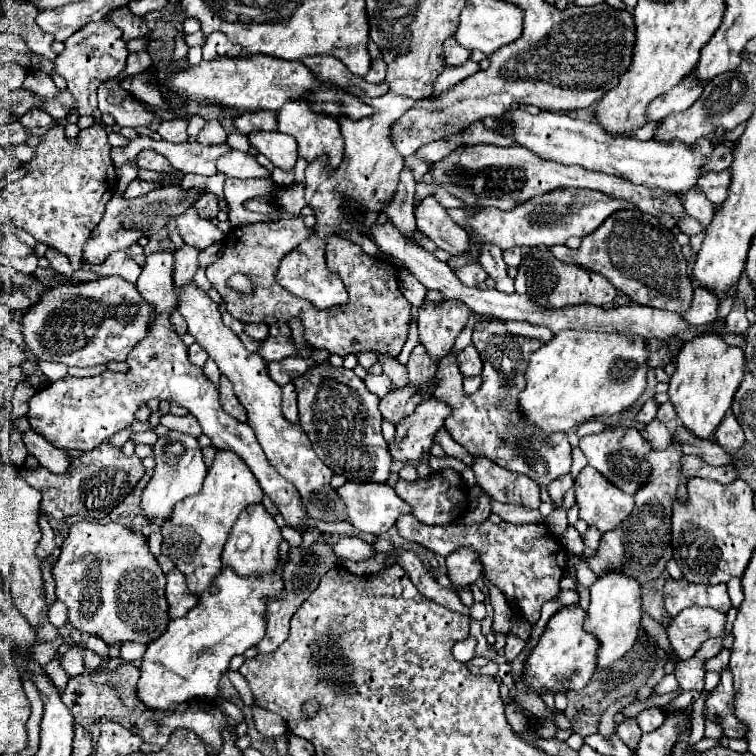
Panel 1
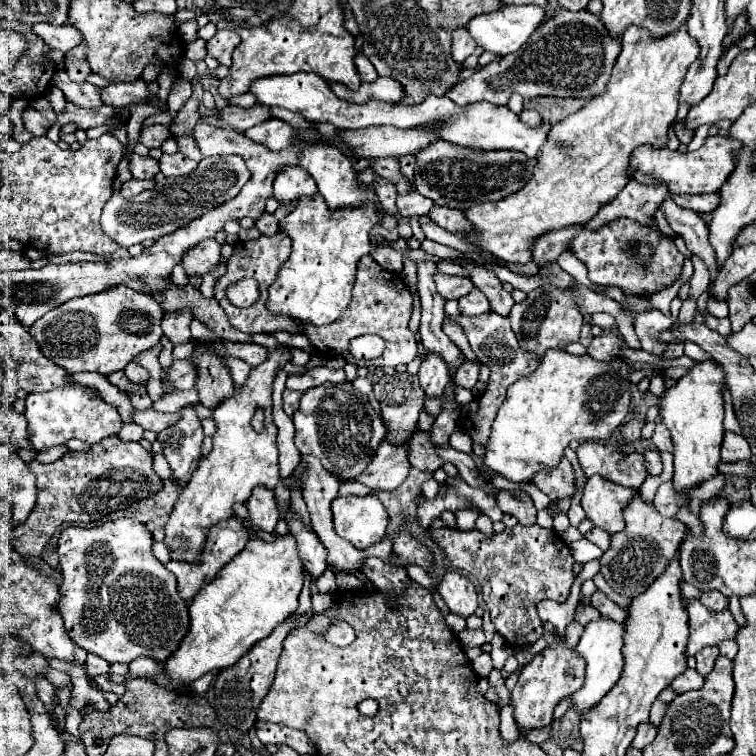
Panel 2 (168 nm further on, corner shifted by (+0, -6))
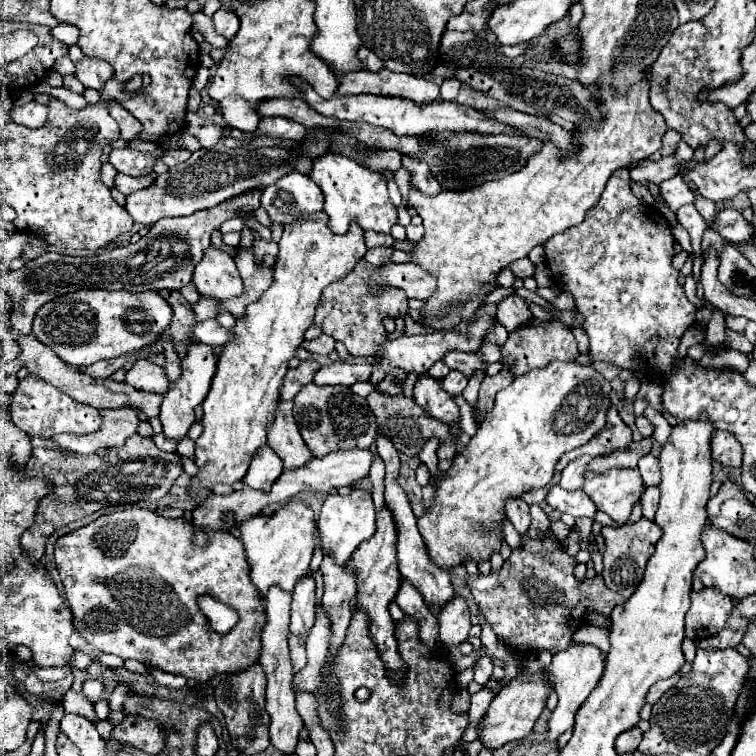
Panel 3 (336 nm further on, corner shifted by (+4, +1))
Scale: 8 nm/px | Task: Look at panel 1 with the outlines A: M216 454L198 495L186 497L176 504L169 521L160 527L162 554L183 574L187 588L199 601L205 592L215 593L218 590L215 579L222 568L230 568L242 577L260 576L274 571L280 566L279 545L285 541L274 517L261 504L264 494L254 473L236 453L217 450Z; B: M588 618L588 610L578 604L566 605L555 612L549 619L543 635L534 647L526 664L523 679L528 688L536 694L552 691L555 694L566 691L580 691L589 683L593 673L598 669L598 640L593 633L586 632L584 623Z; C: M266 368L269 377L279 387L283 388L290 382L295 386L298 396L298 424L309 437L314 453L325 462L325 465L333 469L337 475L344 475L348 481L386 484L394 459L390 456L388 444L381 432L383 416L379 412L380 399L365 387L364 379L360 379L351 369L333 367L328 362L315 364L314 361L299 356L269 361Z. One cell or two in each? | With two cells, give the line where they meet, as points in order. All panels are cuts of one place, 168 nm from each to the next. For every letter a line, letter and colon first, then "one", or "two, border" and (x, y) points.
A: two, border (260, 503), (251, 504), (236, 519), (220, 554), (222, 567)
B: one
C: two, border (316, 364), (302, 374), (289, 381)

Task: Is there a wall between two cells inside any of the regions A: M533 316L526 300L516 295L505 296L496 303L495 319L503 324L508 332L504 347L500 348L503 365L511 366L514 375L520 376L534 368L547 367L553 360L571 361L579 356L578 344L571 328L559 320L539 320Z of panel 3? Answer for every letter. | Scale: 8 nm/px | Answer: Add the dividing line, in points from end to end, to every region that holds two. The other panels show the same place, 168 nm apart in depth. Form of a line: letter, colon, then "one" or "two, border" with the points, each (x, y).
A: two, border (533, 316), (527, 322), (521, 323), (508, 333)

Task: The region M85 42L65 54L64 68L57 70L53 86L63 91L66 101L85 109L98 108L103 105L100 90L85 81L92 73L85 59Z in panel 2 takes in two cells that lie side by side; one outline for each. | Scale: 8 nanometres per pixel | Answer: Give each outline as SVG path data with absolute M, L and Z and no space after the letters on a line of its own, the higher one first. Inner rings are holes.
M85 42L65 54L64 68L68 77L76 82L82 82L92 73L85 59Z
M65 68L57 70L53 78L53 86L63 91L66 101L85 109L98 108L103 105L100 90L87 81L76 82L68 77Z

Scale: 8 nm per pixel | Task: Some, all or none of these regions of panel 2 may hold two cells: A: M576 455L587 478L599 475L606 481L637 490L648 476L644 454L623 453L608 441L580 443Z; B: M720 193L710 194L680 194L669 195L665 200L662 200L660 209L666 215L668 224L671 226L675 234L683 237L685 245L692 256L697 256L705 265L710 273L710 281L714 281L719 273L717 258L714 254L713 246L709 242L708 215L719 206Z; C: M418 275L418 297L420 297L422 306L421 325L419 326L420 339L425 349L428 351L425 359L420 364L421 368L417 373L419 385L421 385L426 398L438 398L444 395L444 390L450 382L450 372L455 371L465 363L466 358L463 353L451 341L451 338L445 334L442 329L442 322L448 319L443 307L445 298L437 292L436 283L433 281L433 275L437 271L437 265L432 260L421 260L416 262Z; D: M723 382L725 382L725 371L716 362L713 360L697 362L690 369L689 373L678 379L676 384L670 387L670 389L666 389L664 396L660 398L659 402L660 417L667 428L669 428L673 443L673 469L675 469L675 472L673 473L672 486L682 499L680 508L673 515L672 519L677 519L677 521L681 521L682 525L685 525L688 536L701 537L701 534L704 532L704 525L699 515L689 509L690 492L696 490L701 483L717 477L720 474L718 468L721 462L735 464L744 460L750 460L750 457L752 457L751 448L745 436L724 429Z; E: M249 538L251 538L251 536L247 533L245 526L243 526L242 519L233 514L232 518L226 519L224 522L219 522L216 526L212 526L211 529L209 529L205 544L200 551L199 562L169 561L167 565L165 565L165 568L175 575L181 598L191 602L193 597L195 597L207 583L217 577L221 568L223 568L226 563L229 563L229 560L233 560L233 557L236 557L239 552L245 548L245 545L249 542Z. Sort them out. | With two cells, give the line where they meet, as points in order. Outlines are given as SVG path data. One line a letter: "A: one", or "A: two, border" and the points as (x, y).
A: one
B: two, border (670, 195), (677, 204), (707, 215)
C: two, border (428, 352), (439, 355), (444, 360), (449, 372)
D: two, border (726, 431), (723, 434), (719, 449), (719, 456), (722, 461)
E: one

